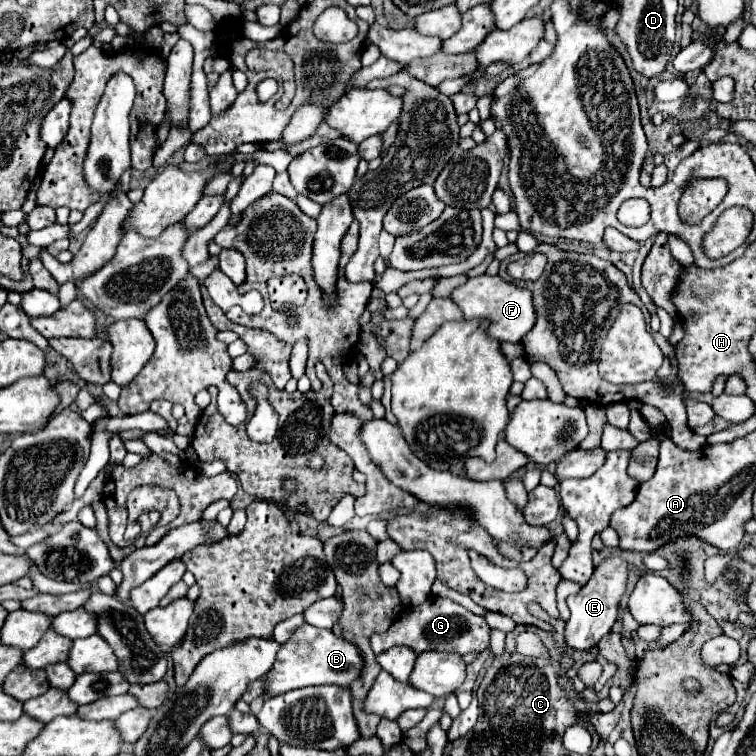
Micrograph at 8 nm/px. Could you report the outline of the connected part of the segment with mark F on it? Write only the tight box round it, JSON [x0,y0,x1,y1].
[452,275,536,343]

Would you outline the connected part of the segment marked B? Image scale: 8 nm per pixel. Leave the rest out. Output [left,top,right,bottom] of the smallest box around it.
[266,625,364,695]

